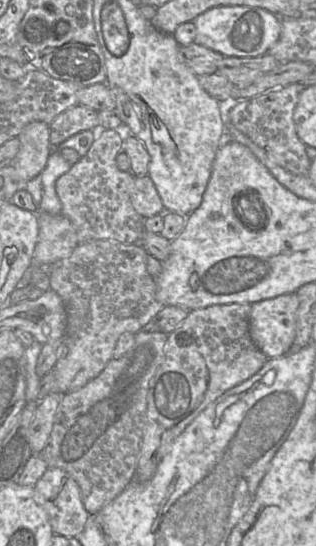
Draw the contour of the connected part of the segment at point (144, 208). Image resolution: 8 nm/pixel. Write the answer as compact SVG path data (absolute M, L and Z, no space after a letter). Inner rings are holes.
M148 174L134 178L130 198L136 212L144 218L163 215L165 212L162 200Z

